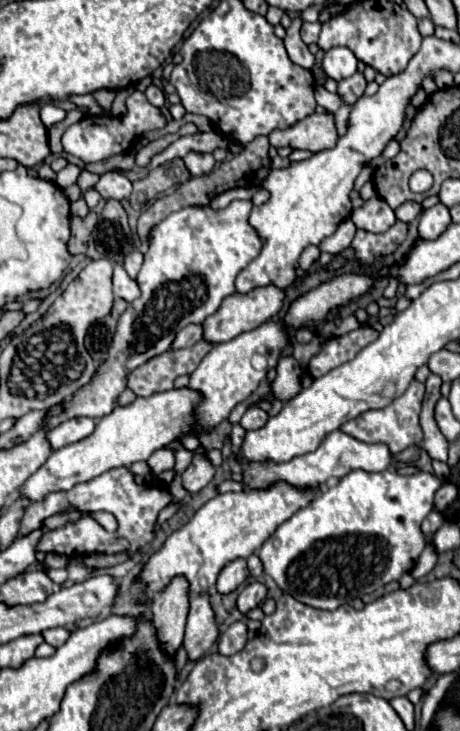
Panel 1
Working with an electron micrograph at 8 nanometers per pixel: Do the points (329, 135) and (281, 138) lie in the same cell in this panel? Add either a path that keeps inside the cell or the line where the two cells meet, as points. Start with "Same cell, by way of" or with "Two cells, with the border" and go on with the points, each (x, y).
Same cell, by way of (305, 139)

